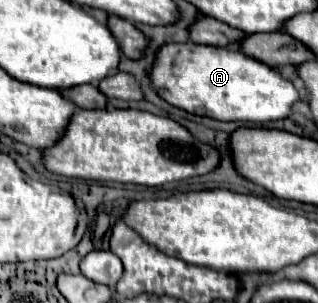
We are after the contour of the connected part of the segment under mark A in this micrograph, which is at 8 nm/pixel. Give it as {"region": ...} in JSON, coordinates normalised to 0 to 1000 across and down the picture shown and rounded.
{"region":[[[525,145],[494,178],[494,198],[475,224],[475,264],[487,297],[513,330],[531,343],[575,356],[619,383],[657,383],[701,403],[852,403],[852,396],[896,396],[921,370],[921,343],[947,337],[940,304],[928,284],[884,257],[877,238],[789,185],[764,178],[739,158],[664,158],[632,145]]]}

